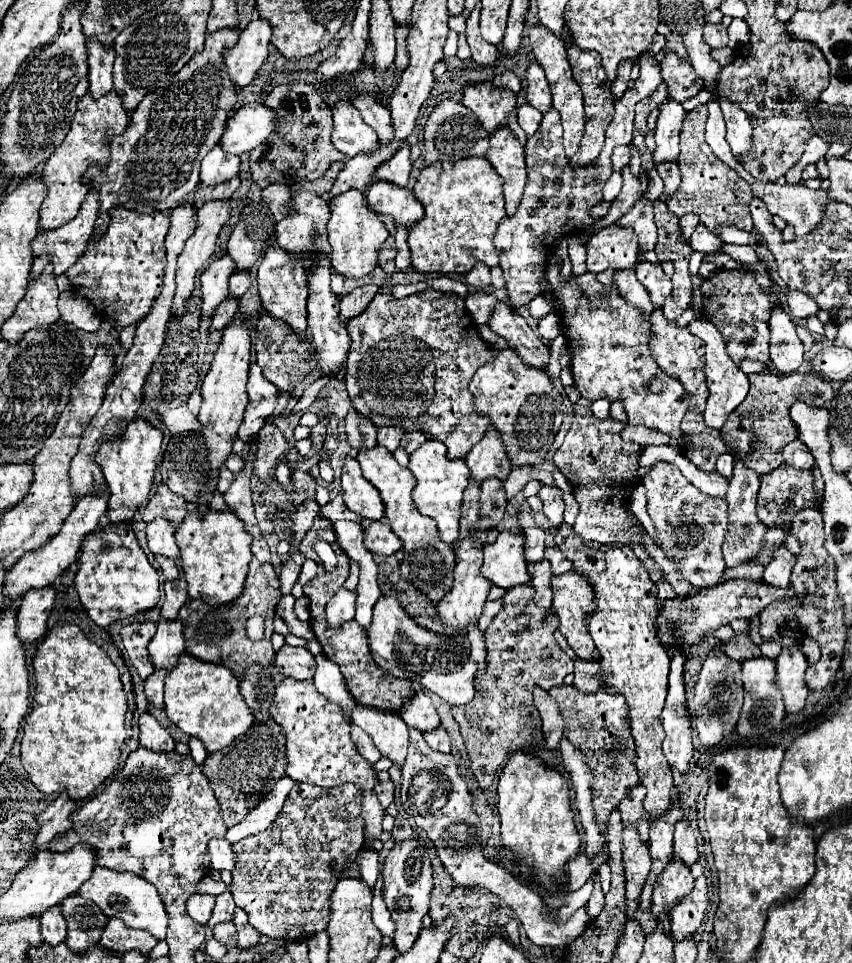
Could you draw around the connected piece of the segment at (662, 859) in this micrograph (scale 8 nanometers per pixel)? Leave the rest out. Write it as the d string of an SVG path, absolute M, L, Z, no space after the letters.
M677 801L671 803L671 807L661 815L651 821L649 829L649 853L653 857L651 871L647 875L647 883L641 893L641 909L647 909L651 905L651 893L653 885L659 877L659 873L665 869L665 865L673 859L673 825L683 817L681 805Z

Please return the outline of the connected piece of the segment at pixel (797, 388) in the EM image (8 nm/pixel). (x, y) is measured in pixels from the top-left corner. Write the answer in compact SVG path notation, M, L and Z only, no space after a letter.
M771 371L753 373L747 375L747 379L751 383L749 393L745 401L729 415L721 433L731 453L737 453L737 457L747 461L747 467L765 475L781 465L783 447L797 439L797 427L789 417L789 409L795 401L799 401L801 395L807 395L807 385L813 383L813 379L803 373L793 373L785 379L779 379Z

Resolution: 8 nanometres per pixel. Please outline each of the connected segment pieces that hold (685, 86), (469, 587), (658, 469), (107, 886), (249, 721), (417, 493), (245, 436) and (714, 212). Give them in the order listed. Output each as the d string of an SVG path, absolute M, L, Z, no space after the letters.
M669 51L661 63L661 75L667 83L669 97L675 101L689 99L691 95L697 95L703 89L703 79L695 73L693 65L685 59L679 59L673 51Z
M481 517L475 525L475 535L467 535L459 547L455 549L455 567L453 567L453 585L451 589L445 593L445 597L437 603L437 611L439 611L439 617L441 621L447 625L447 627L459 627L459 629L465 629L469 623L477 623L479 621L479 615L481 615L481 607L483 603L487 601L487 595L489 595L489 589L491 589L491 583L481 577L479 573L479 565L483 561L483 547L493 543L499 535L499 531L495 529L495 523L489 519L489 517Z
M657 463L645 473L643 485L647 489L647 513L657 527L665 555L673 559L681 575L695 587L713 587L719 583L725 569L721 543L729 525L727 499L702 493L671 463Z
M95 867L91 873L91 879L87 879L79 891L81 897L93 901L107 917L119 917L125 921L125 925L133 927L133 929L147 929L155 939L163 941L165 939L165 931L167 931L167 911L163 907L161 897L155 893L155 887L147 881L143 881L141 877L135 877L133 873L117 873L111 869L103 869L103 867Z
M187 653L179 657L177 667L165 677L165 713L183 733L199 737L207 753L231 745L233 739L247 733L255 721L239 693L239 681L231 669L199 661Z
M427 441L417 451L413 451L409 455L409 465L407 467L417 477L417 485L413 489L413 499L415 499L415 505L417 505L419 513L435 519L437 527L439 527L439 533L441 533L441 539L447 545L453 545L455 539L459 537L461 497L463 497L463 491L465 491L465 487L469 483L469 477L471 477L465 461L447 459L447 449L445 449L443 443Z
M257 363L249 365L247 395L249 403L245 409L245 419L239 427L239 439L245 443L253 441L259 435L259 429L277 407L277 389L263 377Z
M701 105L693 111L687 113L683 121L683 131L681 131L681 153L679 153L679 169L681 169L681 187L679 191L669 199L667 207L671 213L677 217L685 213L695 213L699 215L701 223L715 231L717 225L735 225L743 231L751 231L751 213L749 213L749 203L751 203L751 187L723 161L719 161L713 153L711 147L705 141L705 123L707 123L707 107Z

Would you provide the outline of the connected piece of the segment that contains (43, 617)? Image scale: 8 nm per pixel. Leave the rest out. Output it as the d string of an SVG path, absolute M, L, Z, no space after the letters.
M33 589L17 609L17 633L23 645L39 641L47 631L47 619L55 601L55 589Z

